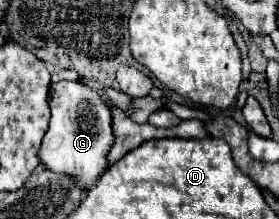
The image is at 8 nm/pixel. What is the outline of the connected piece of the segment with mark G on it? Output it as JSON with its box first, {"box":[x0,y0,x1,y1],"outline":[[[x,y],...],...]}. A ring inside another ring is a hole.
{"box":[38,80,114,190],"outline":[[[60,80],[50,86],[50,126],[38,150],[38,158],[48,172],[70,176],[80,190],[90,190],[108,168],[108,152],[114,144],[112,112],[102,96],[82,80]]]}

